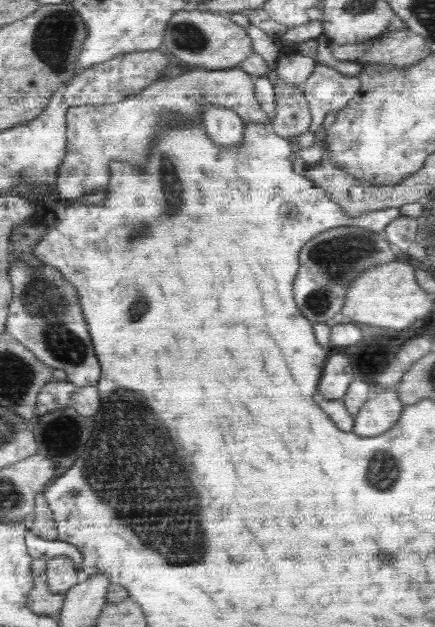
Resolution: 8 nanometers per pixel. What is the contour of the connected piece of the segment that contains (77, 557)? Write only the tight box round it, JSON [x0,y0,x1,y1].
[27,531,85,568]

